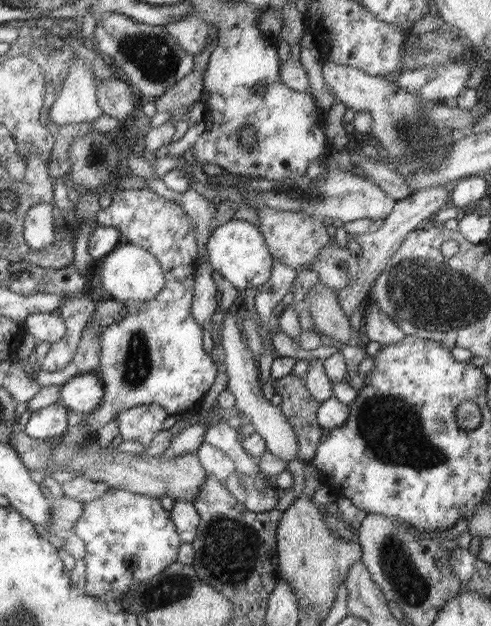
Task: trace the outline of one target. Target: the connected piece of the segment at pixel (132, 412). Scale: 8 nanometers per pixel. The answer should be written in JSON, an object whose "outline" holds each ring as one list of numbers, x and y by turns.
{"outline":[[157,404,126,407,124,410,119,410,116,417,118,433,123,440,138,440,148,446,154,435,162,430,164,419,169,415,166,409]]}

